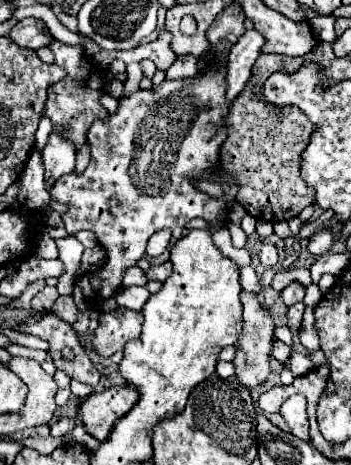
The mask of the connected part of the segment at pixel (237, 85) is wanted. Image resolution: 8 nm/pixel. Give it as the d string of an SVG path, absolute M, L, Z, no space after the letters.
M247 30L239 38L239 42L231 46L227 66L225 66L225 70L227 70L227 76L225 76L225 80L227 80L227 92L225 92L227 104L231 104L241 94L247 80L251 78L251 68L261 54L263 42L265 40L257 30Z

